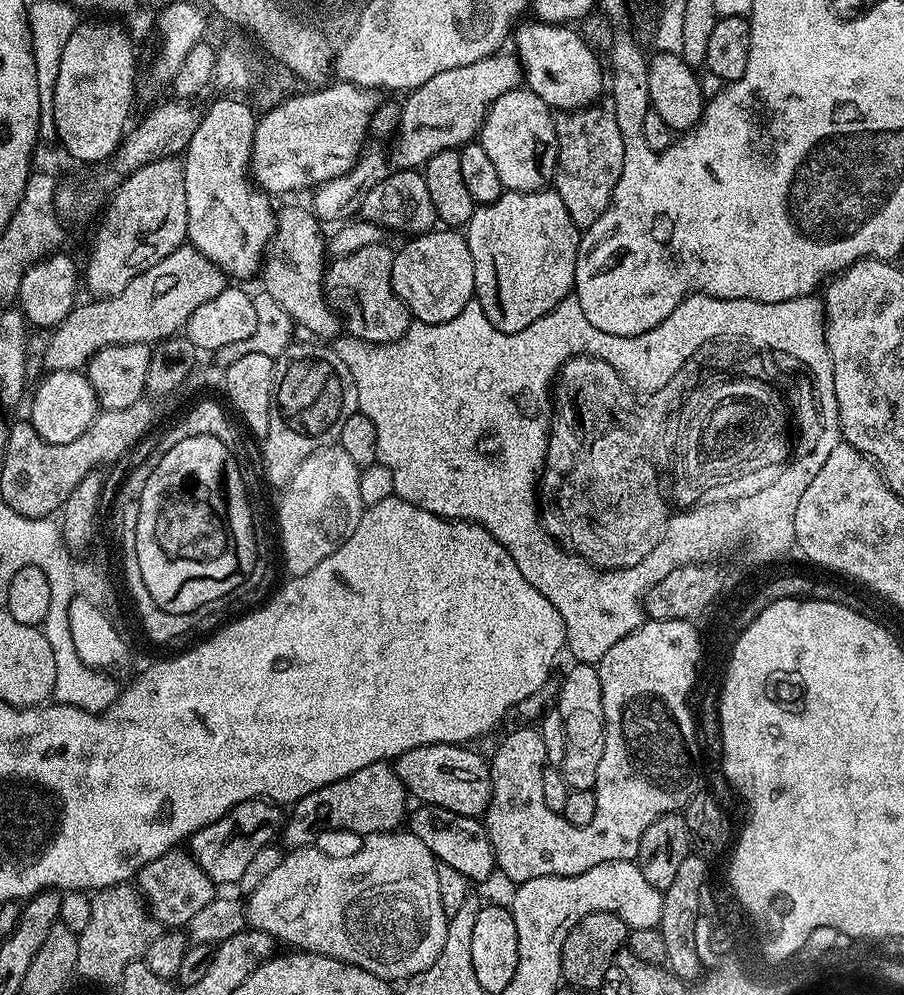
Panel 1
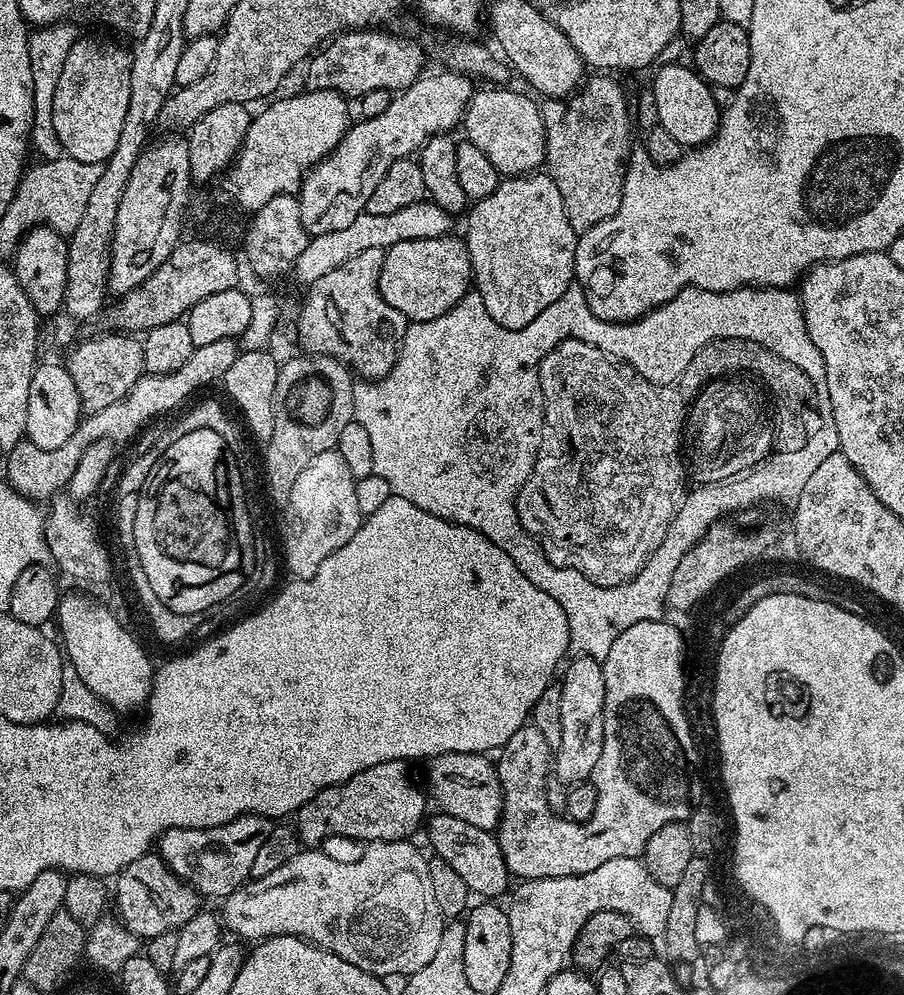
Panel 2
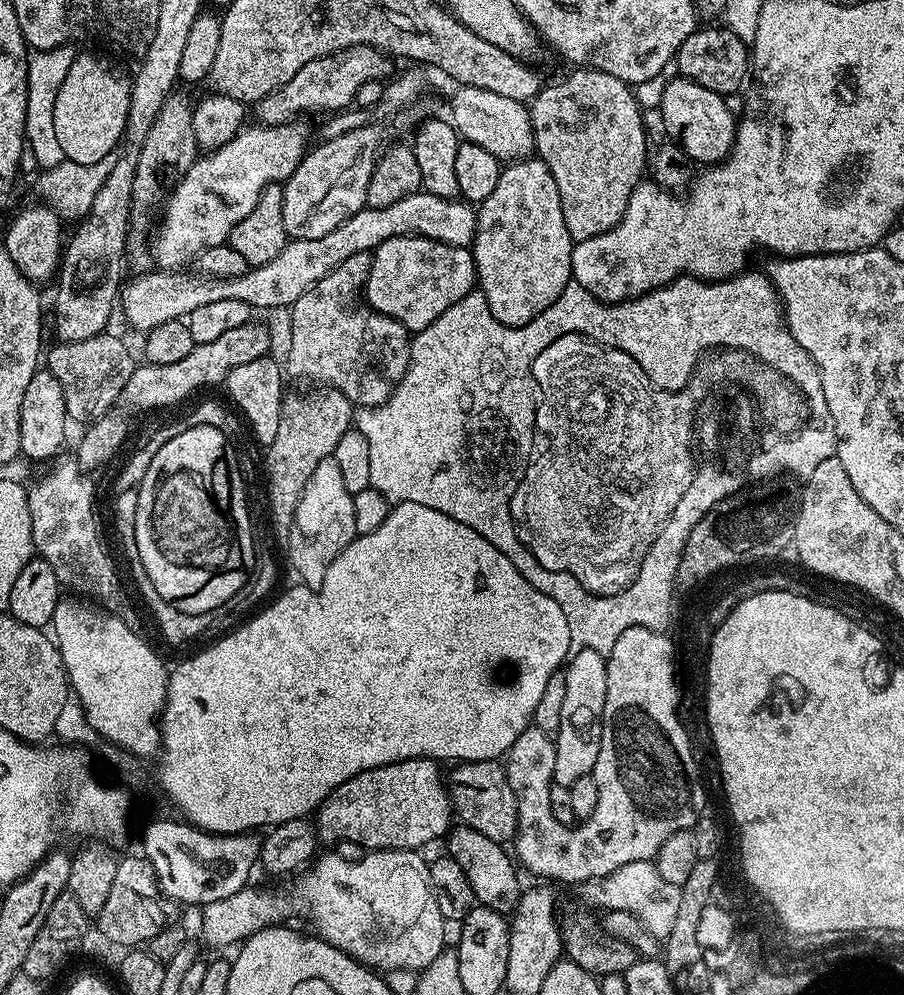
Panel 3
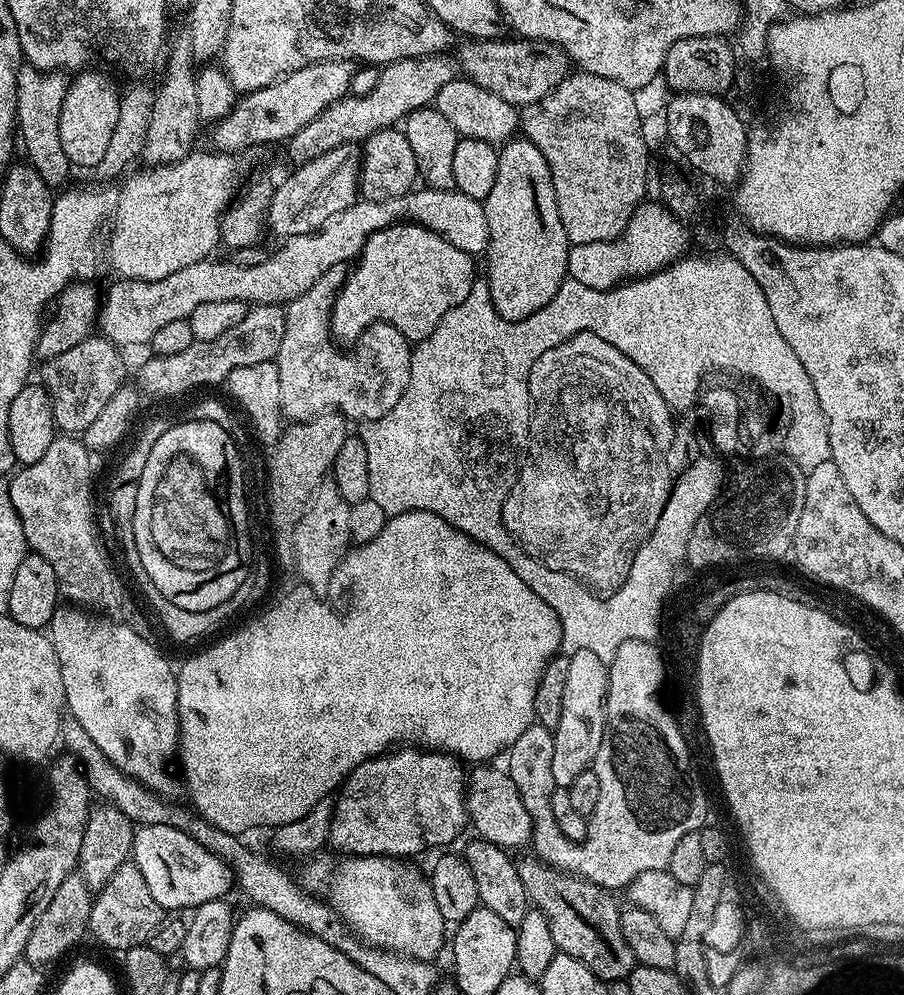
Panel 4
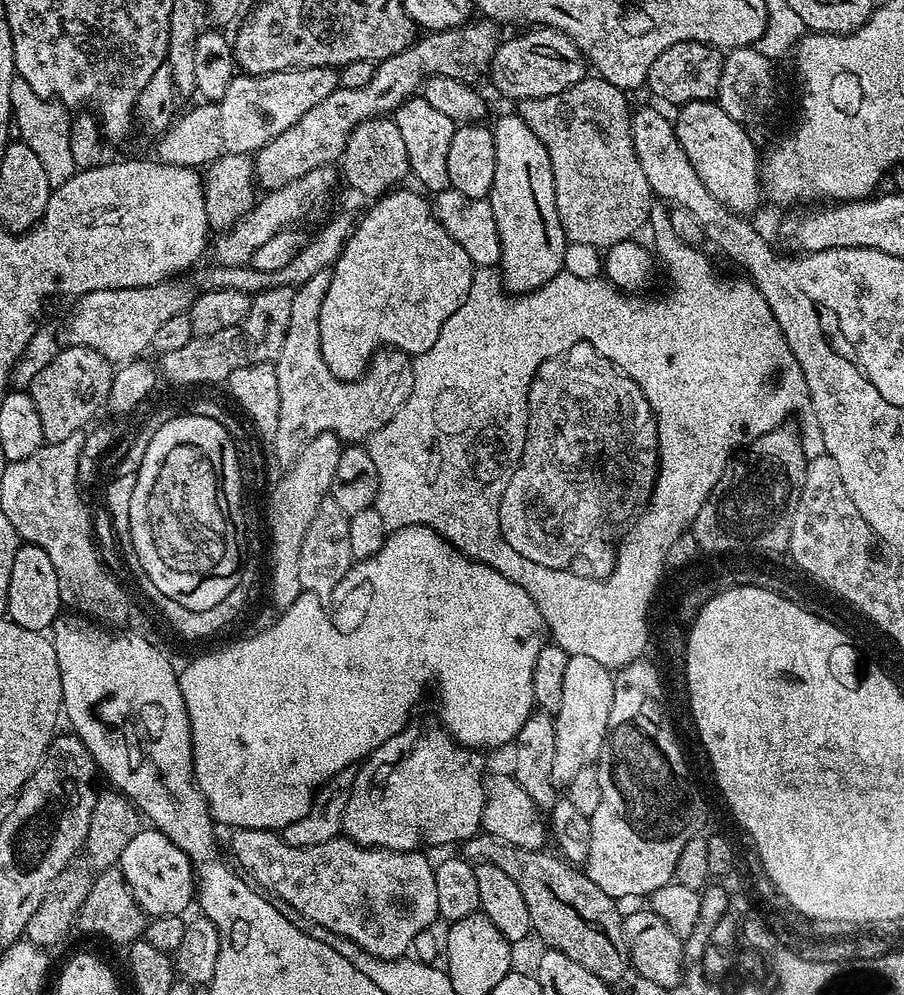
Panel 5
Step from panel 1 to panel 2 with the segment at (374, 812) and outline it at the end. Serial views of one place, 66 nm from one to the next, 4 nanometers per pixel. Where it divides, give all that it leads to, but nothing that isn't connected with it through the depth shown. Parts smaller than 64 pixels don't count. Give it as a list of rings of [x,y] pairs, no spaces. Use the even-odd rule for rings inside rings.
[[[403,760],[378,762],[378,766],[370,766],[370,770],[362,770],[362,774],[354,774],[354,778],[319,792],[294,813],[294,831],[301,845],[320,846],[331,836],[363,842],[415,837],[415,832],[419,828],[421,831],[426,820],[426,796],[421,785],[419,788],[412,781],[408,768],[409,765]]]

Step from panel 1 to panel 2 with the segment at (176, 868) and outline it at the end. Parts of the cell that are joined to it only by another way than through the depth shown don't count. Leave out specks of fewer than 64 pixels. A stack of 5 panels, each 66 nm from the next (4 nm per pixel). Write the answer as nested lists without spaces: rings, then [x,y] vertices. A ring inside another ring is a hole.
[[[149,854],[130,862],[115,877],[115,915],[138,938],[151,938],[167,932],[178,933],[201,911],[202,897],[185,880],[174,875],[159,854]]]

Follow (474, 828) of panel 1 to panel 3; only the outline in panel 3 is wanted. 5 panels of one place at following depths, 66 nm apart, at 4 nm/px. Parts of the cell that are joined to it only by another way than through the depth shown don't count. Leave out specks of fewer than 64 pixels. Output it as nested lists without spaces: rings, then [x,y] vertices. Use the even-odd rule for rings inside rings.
[[[467,826],[453,827],[446,837],[446,843],[448,843],[447,855],[452,856],[454,862],[462,866],[462,870],[466,870],[466,878],[470,878],[470,886],[477,901],[495,912],[511,914],[520,901],[522,885],[520,885],[521,873],[509,849],[503,844],[494,842],[494,838],[486,838],[486,834],[478,834],[478,830]]]

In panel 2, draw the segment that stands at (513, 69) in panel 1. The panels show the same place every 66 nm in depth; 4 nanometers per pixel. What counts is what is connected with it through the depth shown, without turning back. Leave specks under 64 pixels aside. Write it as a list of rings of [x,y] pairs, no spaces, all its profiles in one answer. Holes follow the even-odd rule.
[[[443,71],[433,76],[422,74],[410,87],[395,93],[384,113],[357,119],[357,124],[355,121],[349,127],[336,149],[308,171],[300,184],[298,199],[302,226],[309,237],[350,226],[364,211],[370,194],[374,194],[374,186],[386,178],[386,170],[390,170],[394,161],[415,157],[431,136],[451,133],[451,128],[463,121],[468,103],[472,101],[473,81],[461,72]]]

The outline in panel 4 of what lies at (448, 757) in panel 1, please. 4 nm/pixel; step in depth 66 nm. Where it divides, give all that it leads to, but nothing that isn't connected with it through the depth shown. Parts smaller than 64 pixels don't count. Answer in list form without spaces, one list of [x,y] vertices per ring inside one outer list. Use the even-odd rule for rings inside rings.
[[[476,766],[466,776],[466,799],[468,801],[468,819],[471,827],[476,827],[475,835],[481,840],[505,850],[520,848],[532,839],[532,819],[522,806],[518,786],[508,777],[503,767]]]

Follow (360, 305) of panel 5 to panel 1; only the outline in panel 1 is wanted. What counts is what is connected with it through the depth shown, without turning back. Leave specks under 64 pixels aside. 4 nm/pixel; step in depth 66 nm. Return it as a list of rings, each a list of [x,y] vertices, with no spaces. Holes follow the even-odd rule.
[[[429,230],[395,249],[392,258],[392,289],[419,323],[450,322],[468,304],[473,303],[474,258],[470,258],[468,237],[460,230]]]

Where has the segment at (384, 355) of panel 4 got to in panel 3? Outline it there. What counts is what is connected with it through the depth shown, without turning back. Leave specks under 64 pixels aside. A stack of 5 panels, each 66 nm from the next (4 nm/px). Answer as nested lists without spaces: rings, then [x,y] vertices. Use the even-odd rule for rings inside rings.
[[[372,252],[353,254],[351,258],[346,258],[346,262],[342,262],[342,266],[330,270],[326,278],[322,278],[313,288],[306,290],[302,298],[290,305],[292,329],[288,332],[288,364],[286,360],[286,372],[289,377],[297,376],[300,380],[325,380],[325,385],[338,389],[353,405],[366,408],[376,408],[388,401],[390,394],[406,374],[412,349],[410,333],[402,326],[402,322],[381,312],[373,312],[367,306],[356,308],[356,299],[361,299],[371,265]]]

